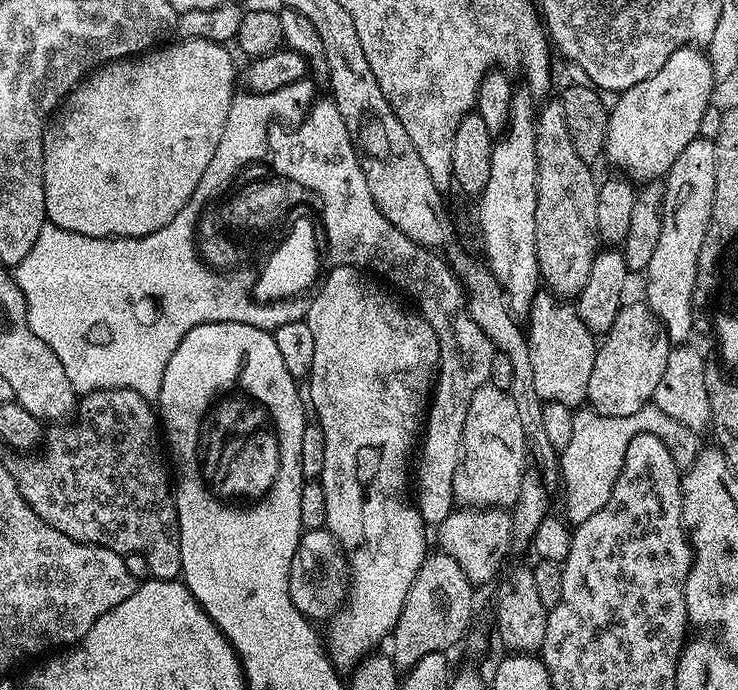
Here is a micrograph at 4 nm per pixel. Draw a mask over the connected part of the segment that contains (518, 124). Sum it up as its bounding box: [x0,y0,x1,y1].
[478,91,541,318]

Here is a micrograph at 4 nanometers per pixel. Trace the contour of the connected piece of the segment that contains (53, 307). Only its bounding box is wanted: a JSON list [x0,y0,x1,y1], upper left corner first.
[14,184,305,402]

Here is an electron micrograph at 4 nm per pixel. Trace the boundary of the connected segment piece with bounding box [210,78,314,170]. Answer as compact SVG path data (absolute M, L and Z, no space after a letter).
M305 78L292 85L283 86L274 93L260 95L237 95L230 106L230 114L226 118L226 130L222 138L218 138L218 150L214 150L214 158L210 158L210 169L244 168L255 160L265 159L268 147L268 130L273 122L296 122L312 107L311 79Z

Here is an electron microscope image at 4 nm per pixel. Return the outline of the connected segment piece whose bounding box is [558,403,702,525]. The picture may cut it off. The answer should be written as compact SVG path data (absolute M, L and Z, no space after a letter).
M650 403L638 414L625 416L604 416L593 412L591 407L584 406L574 415L574 431L570 443L558 456L558 476L564 480L564 492L568 495L567 519L573 525L581 524L590 514L598 514L606 502L610 502L610 494L614 491L614 482L618 482L618 474L624 465L626 450L632 439L638 434L654 434L662 438L664 445L670 450L670 458L674 458L681 470L692 467L702 447L701 437L690 431L682 422L674 422L670 414L666 414L655 403Z

